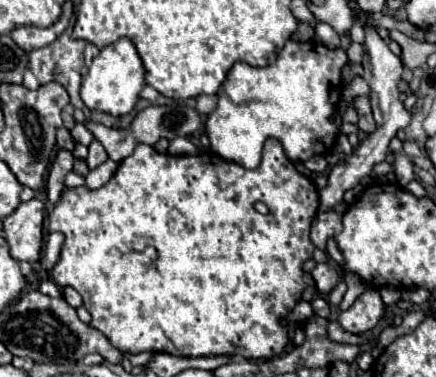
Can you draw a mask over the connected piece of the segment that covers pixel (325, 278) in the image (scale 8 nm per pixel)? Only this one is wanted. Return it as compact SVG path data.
M318 263L312 271L316 289L320 295L328 295L338 285L338 267L334 263Z

